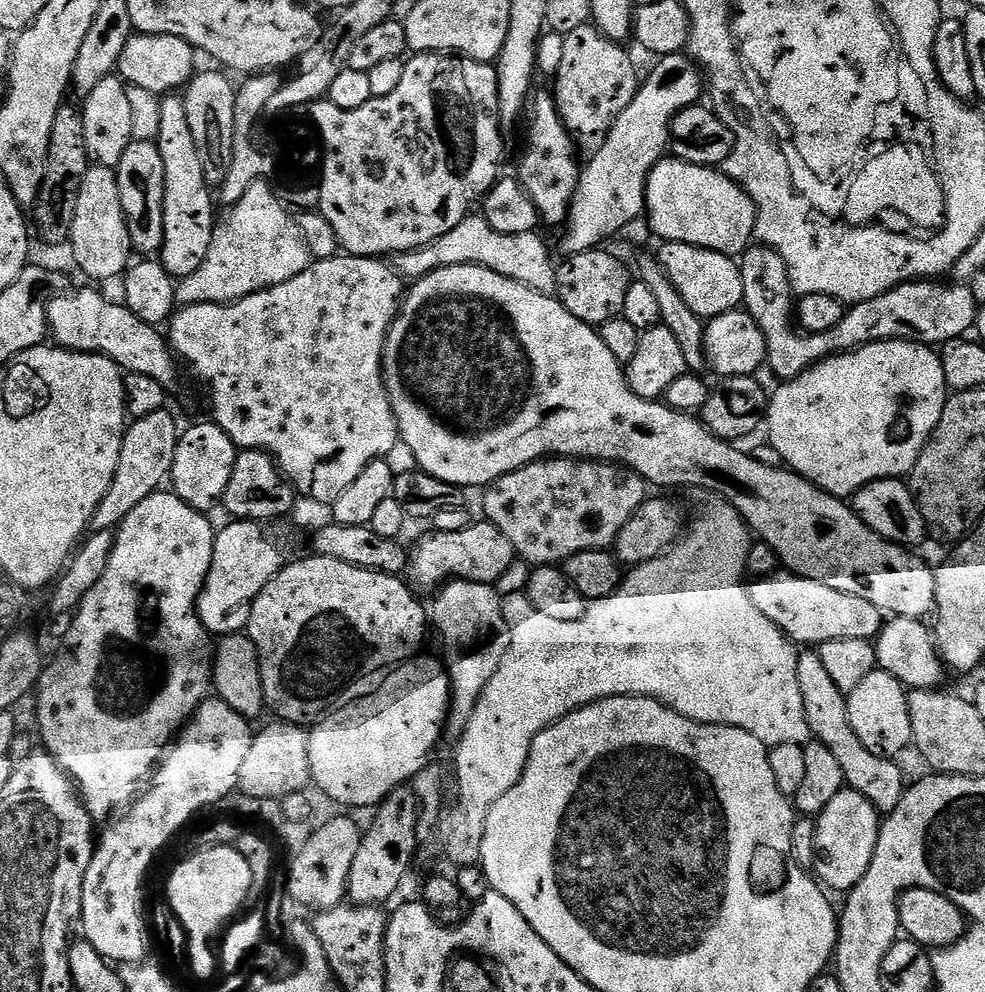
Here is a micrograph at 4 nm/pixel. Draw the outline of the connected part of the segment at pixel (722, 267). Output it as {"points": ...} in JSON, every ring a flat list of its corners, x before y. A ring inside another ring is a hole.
{"points":[[664,242,659,245,658,259,664,273,674,282,678,294,686,298,686,306,702,318,711,318,739,309,744,303,742,278,739,263,733,257,715,252,709,248,699,248,693,244]]}

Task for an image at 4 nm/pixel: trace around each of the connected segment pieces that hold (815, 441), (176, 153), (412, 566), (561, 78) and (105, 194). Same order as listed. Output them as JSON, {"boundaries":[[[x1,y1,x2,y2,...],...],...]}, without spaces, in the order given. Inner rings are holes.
{"boundaries":[[[883,340,854,352,830,356,807,368,798,379,779,387,768,402,767,443,778,450,781,461,791,471,805,476,831,496,841,498,851,497,875,480,907,477,938,426,950,395,940,352,908,340]],[[169,94,161,99,158,134,154,143,158,146,158,154,162,154,162,166,166,166,162,210,164,241,158,262,173,278,183,278,194,274,194,270,206,262,206,254,210,254,212,245,212,230,218,219,218,212,212,209,214,192,206,182,194,134,190,134,190,118,186,118,183,95]],[[472,522,457,532,433,531,431,535,424,536,416,545,411,545,408,554,406,576,411,587,420,594,435,593,450,580,473,580,476,584,495,585,499,576,504,576,511,570,512,560,517,559,514,546,508,541,506,534,487,522]],[[585,26,564,36,560,73,554,77,556,109,581,153,597,152,606,142,616,119,630,106,638,91,636,68,615,40]],[[101,164,89,166,80,180,78,206,74,206,71,248,77,266,92,280,112,280,127,273,134,249,130,242,130,230,126,226,126,214,122,210,122,194,118,190,115,168]]]}

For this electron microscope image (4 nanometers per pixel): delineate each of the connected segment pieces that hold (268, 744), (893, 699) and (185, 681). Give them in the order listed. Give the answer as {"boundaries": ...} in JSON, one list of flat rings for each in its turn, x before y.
{"boundaries":[[[287,722,275,723,266,725,253,735,250,754,246,754,238,781,248,796,256,796,265,802,279,801,294,792,305,791,313,783,309,729]],[[879,670,866,674,866,679,858,687,847,693,850,726,854,726,854,734,858,734,862,746,866,746,870,754,896,758,904,747,912,744,908,693,909,689,898,682,894,674]],[[157,490,142,502,138,502,138,506,134,506,134,510,130,510,130,514,115,529,116,544,112,547,112,553,108,559,106,574,102,574,102,578,98,578,98,586,94,586,94,590,90,590,86,594,86,598,76,609,72,621,72,631,66,640,68,649,49,668,47,665,41,671,39,683,34,689,36,724,40,727,41,738,44,739,43,751,50,753,56,760,56,765,62,771,67,772,84,803,87,804,88,813,96,822,107,821,117,811,115,808,119,804,127,805,137,795,136,787,140,783,143,785,153,775,154,769,159,765,166,749,173,743,174,737,192,719,193,714,204,703,213,687,214,644,213,641,208,641,211,640,210,634,204,629,200,622,200,616,196,613,196,600,200,597,200,592,204,588,208,571,212,565,217,529,212,528,211,522,208,521,209,517,205,513,191,508,186,501,176,495,175,491,164,491]]]}

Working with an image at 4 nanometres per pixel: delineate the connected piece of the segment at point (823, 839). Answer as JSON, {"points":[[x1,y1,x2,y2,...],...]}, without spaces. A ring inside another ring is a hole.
{"points":[[853,788,834,794,830,806,822,810,816,821,816,863,814,876,825,889,847,894,862,882,862,874,870,870,870,858,874,858,874,846,878,846,878,834,882,823,881,813,862,794]]}

